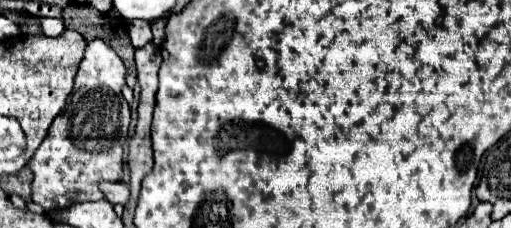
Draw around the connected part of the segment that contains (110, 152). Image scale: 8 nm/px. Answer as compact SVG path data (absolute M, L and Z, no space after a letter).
M93 40L87 44L85 58L79 64L75 86L71 92L71 108L81 106L81 120L71 120L71 116L57 116L49 128L49 134L45 136L39 150L29 160L29 168L33 172L31 182L31 200L43 206L45 210L53 210L55 206L69 206L71 202L91 202L101 200L103 194L99 194L99 182L111 180L119 182L123 176L123 142L127 140L127 128L129 128L129 104L121 96L121 88L125 84L125 66L121 58L111 50L103 40Z

